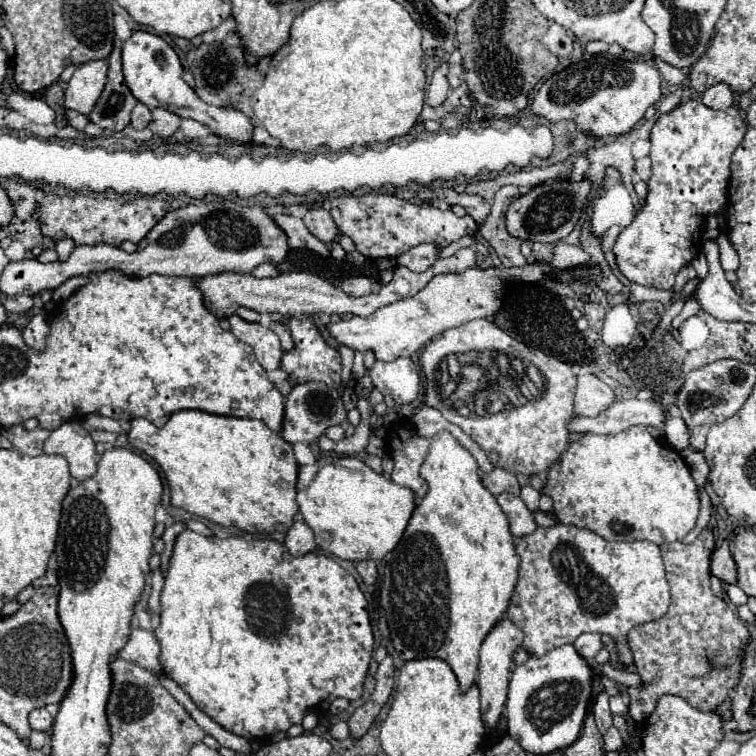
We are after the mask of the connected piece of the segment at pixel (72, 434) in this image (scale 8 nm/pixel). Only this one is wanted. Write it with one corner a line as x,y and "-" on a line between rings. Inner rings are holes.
64,422
52,430
44,442
46,454
60,454
70,464
70,474
76,480
86,480
96,472
96,446
88,430
78,422

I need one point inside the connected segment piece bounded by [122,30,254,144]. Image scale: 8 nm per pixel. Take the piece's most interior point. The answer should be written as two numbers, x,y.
152,70

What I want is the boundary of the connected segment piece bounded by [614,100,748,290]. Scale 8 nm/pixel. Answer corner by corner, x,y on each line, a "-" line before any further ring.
688,100
676,106
672,112
666,112
658,118
652,128
652,176
648,180
648,196
634,222
626,226
614,244
614,254
620,272
638,284
654,286
668,290
672,288
676,274
692,262
692,258
700,250
700,226
708,214
720,214
728,203
728,187
730,180
730,160
738,144
742,142
748,130
746,120
740,116
736,106
724,110
712,110
702,102

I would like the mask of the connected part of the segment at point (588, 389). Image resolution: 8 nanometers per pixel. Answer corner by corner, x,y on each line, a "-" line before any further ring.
584,374
578,378
576,396
574,396
574,414
576,416
598,416
616,400
614,390
604,384
594,374

